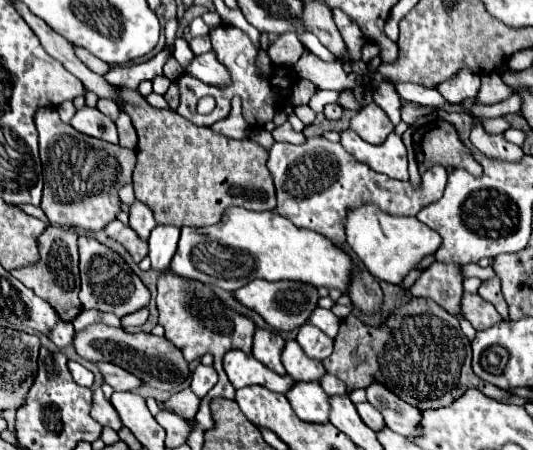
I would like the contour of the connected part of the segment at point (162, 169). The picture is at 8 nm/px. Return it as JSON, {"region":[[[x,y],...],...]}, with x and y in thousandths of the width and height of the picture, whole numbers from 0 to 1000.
{"region":[[[220,198],[220,220],[227,224],[227,247],[235,247],[257,291],[257,367],[250,380],[253,438],[268,447],[302,500],[355,500],[385,504],[415,487],[418,469],[433,456],[448,456],[471,469],[512,469],[520,456],[512,393],[501,376],[505,336],[471,309],[433,309],[415,296],[400,296],[392,282],[370,282],[347,269],[332,247],[283,238],[261,202]]]}

